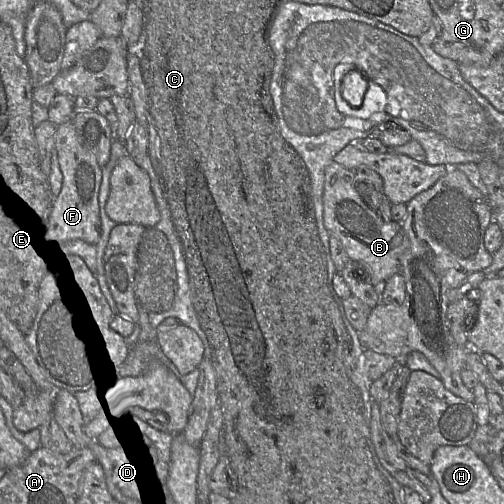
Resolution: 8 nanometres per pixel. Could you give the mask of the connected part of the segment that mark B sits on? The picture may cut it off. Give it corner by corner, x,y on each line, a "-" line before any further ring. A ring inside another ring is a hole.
332,162
325,169
323,192
323,218
329,234
337,236
351,260
361,261
369,268
369,274
356,267
365,283
375,287
400,271
400,256
409,246
409,239
402,224
383,220
360,197
355,187
354,170

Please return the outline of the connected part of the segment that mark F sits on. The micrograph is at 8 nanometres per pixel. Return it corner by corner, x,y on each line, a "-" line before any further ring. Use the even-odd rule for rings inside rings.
72,121
56,126
54,139
63,181
59,193
52,199
50,231
62,244
82,241
95,246
102,232
99,207
102,168
81,144

